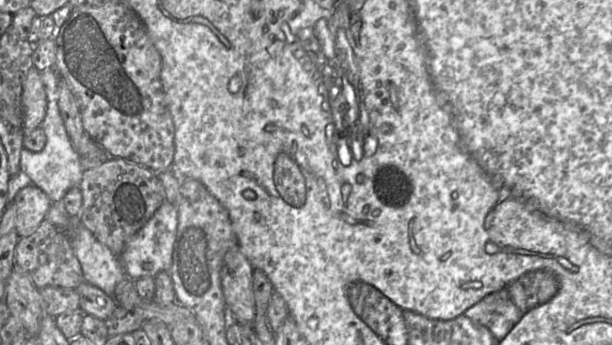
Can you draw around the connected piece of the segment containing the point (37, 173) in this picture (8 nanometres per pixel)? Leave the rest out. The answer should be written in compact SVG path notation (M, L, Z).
M47 69L41 72L41 78L47 95L46 115L41 123L41 128L46 135L46 145L44 149L39 152L33 152L24 147L21 152L21 170L30 178L32 184L46 193L53 203L62 201L65 194L71 188L79 187L85 167L82 157L77 152L68 136L58 108L59 74L55 69Z

